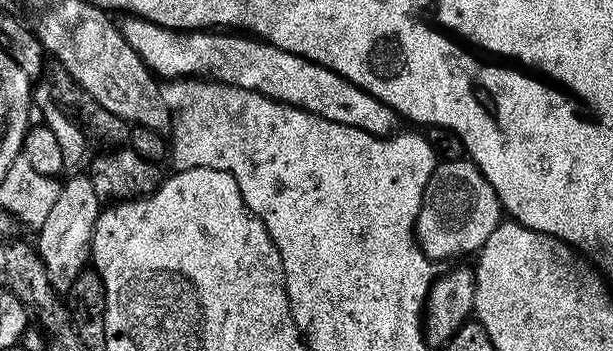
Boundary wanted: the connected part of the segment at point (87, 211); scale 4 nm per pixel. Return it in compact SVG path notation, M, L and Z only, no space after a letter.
M61 190L58 201L51 209L47 222L39 230L41 236L35 243L45 270L49 275L49 281L58 293L68 294L71 286L86 271L87 257L91 252L93 242L93 227L103 211L102 201L98 200L92 190L85 192L67 192Z

